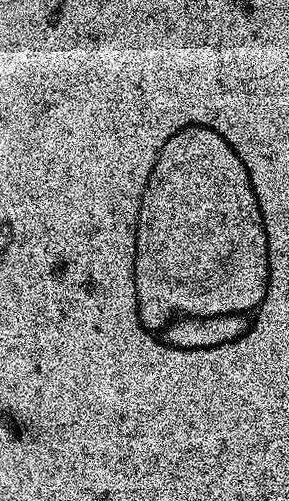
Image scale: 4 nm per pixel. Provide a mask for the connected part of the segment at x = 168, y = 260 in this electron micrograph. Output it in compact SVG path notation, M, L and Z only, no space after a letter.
M195 129L177 135L177 137L165 147L165 151L163 151L163 155L161 155L161 161L159 161L157 165L151 165L149 182L151 182L151 326L146 329L147 334L151 336L151 342L155 344L155 346L163 347L193 347L193 345L211 345L211 343L225 341L225 337L235 335L237 325L241 325L241 321L235 319L235 317L239 317L241 311L245 311L245 309L249 309L253 303L257 303L257 301L261 299L261 295L263 295L263 289L265 289L265 273L267 273L267 269L265 269L265 249L267 249L269 243L271 243L271 233L267 233L267 217L263 217L263 201L259 201L259 189L255 189L255 185L249 185L249 183L247 183L247 177L245 177L245 173L243 173L243 167L239 165L239 161L235 159L235 155L225 147L225 143L223 143L219 137L215 137L215 135L209 133L209 131L195 131Z

